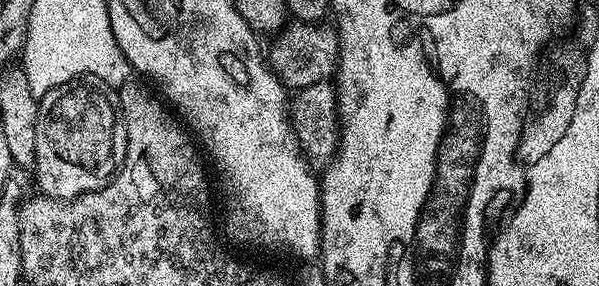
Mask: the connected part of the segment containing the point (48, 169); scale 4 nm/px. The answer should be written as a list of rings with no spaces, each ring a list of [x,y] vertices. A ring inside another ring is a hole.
[[[84,76],[72,79],[68,83],[60,83],[60,87],[52,87],[52,91],[48,91],[40,98],[38,101],[38,122],[36,123],[36,159],[32,175],[38,179],[38,185],[42,188],[39,190],[45,196],[58,197],[61,201],[70,201],[74,197],[96,191],[114,179],[115,173],[118,172],[122,162],[126,160],[126,120],[122,114],[122,104],[118,94],[119,90],[113,85],[104,83],[104,79]]]

